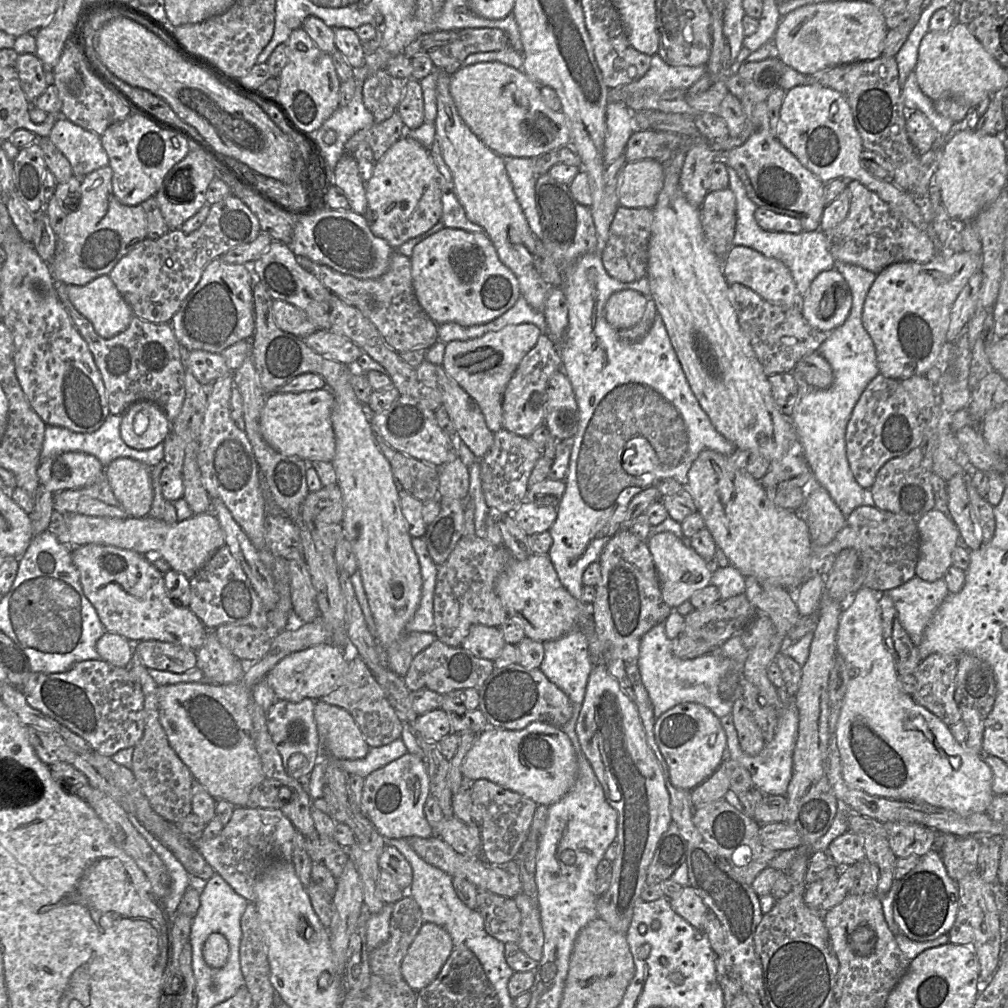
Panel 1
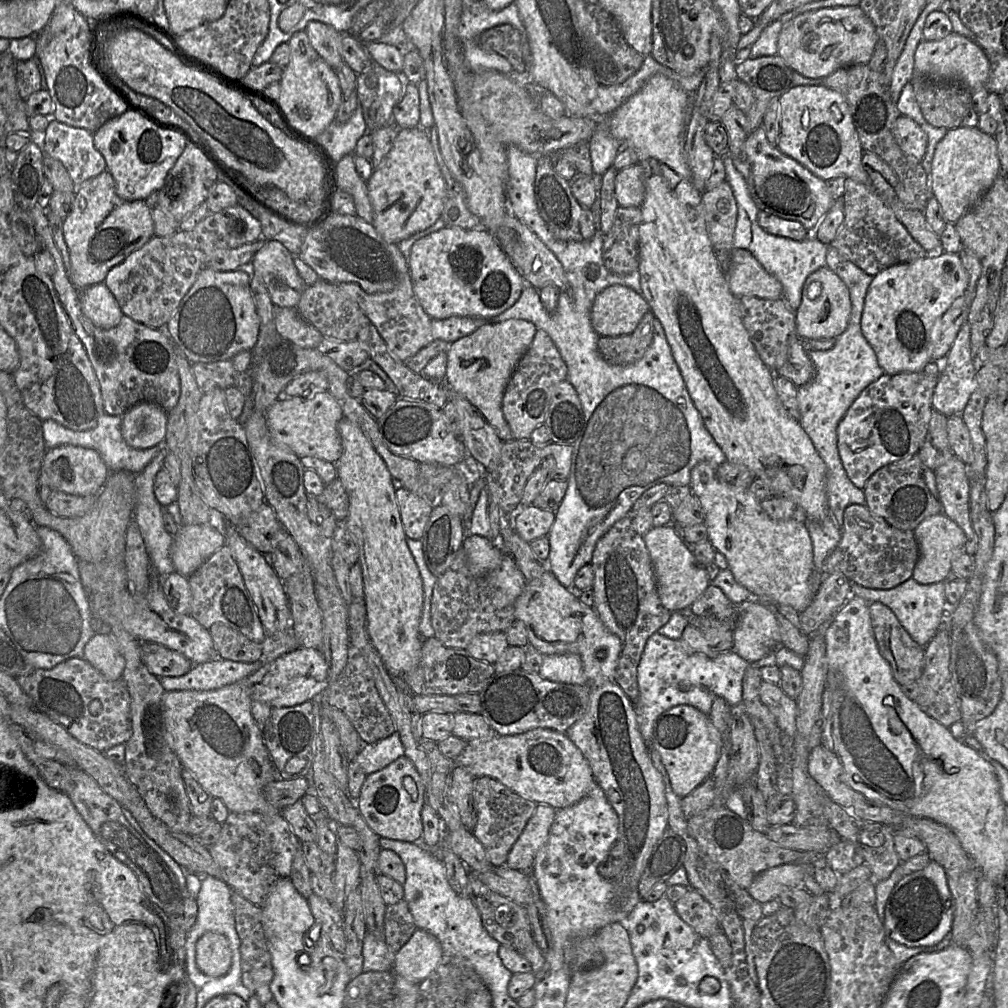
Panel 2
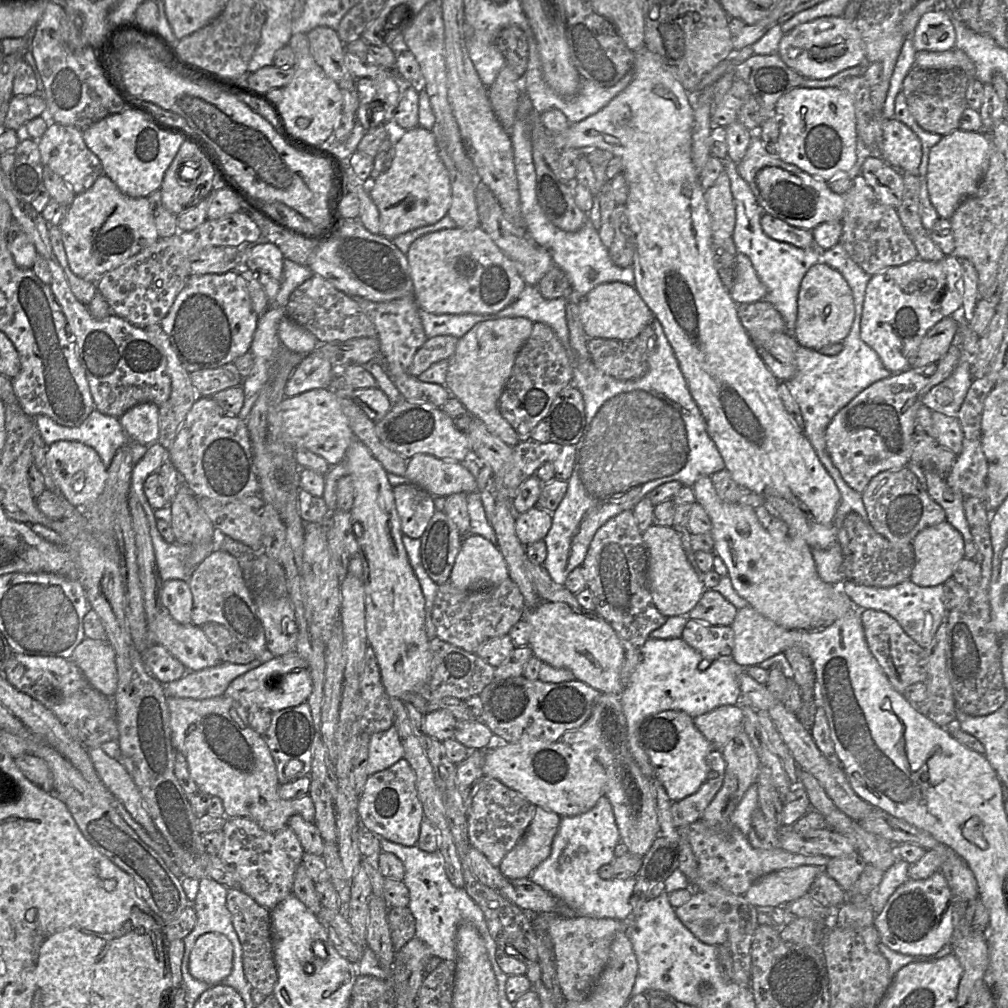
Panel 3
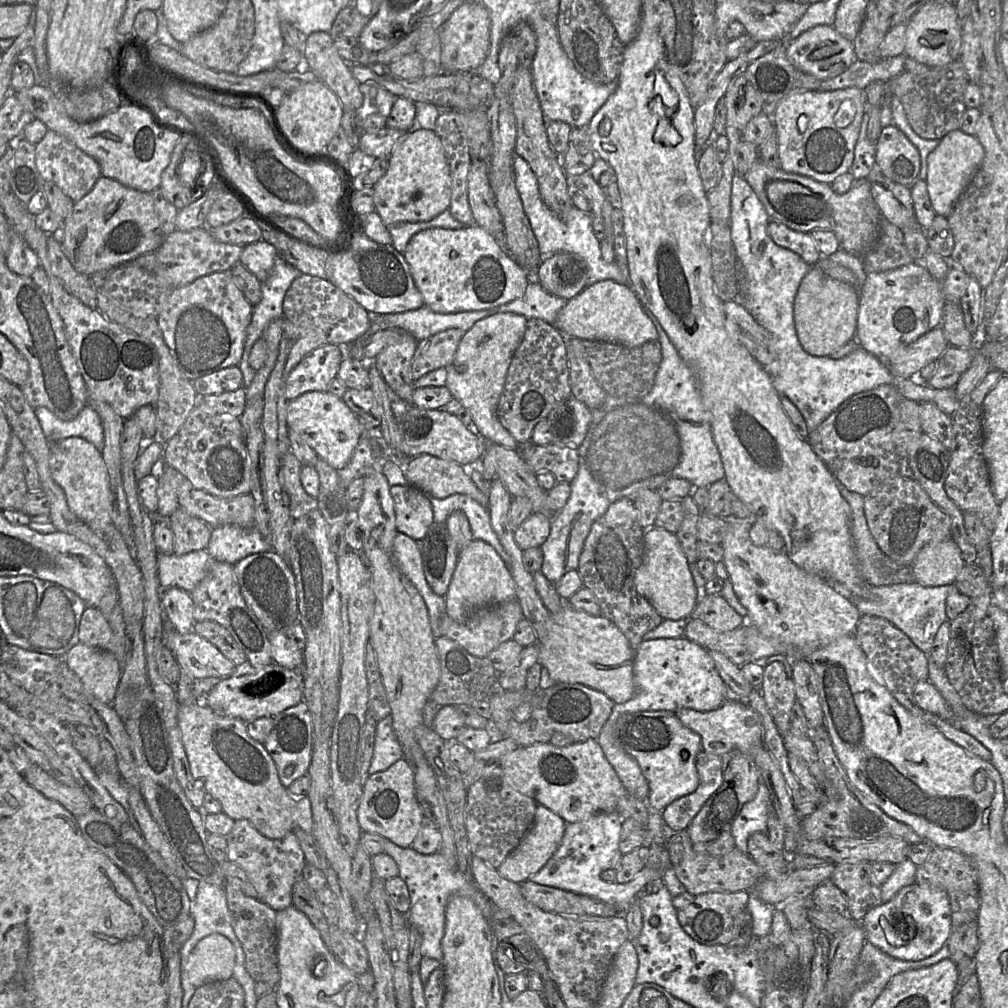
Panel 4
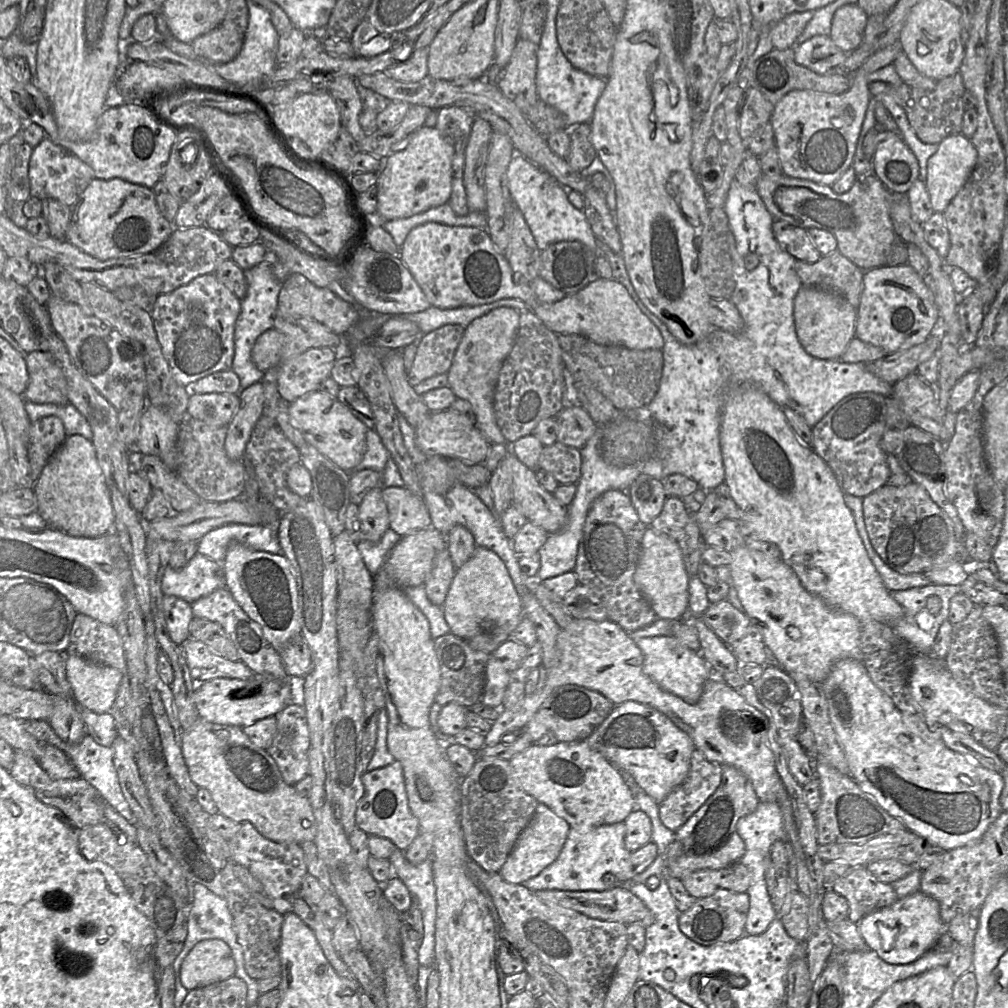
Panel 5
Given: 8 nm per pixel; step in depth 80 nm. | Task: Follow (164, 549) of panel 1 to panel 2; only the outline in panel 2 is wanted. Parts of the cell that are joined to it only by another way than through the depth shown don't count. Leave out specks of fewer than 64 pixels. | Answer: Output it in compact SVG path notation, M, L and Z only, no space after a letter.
M211 524L179 526L171 558L175 572L191 576L215 551L226 545L226 534Z

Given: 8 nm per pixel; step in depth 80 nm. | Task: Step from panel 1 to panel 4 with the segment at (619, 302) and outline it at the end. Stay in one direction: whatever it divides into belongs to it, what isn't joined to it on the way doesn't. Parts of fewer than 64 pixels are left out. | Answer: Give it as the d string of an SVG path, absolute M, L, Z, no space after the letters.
M613 280L596 282L569 299L558 313L554 326L565 337L612 342L626 347L637 347L659 338L634 289Z

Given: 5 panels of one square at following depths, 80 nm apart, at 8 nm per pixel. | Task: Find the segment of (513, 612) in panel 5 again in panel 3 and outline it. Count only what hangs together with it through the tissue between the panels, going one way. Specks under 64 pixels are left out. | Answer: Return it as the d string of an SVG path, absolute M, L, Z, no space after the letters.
M480 535L462 538L449 580L458 589L476 591L495 587L509 577L507 564L497 546Z

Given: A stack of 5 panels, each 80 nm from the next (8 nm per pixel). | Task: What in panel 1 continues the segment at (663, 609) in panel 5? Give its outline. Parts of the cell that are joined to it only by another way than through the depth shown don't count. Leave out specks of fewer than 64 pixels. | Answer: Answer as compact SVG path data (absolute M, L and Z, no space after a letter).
M661 532L650 536L647 546L657 570L663 600L670 608L675 609L685 601L689 601L696 591L711 584L713 573L707 568L707 561L692 547L686 547L681 538L673 533Z

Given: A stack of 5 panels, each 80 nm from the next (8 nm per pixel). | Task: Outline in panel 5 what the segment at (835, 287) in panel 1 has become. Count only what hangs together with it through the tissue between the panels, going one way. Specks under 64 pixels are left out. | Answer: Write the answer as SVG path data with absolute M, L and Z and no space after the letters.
M802 285L794 299L794 322L804 350L819 359L840 360L850 341L856 337L857 309L843 297L817 287Z

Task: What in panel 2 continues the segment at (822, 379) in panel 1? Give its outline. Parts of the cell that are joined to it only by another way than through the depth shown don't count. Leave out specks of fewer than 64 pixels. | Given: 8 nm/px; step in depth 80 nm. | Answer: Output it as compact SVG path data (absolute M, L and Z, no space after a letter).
M798 335L792 337L787 359L784 365L776 371L776 375L791 380L797 387L810 382L816 374L808 352L804 349L803 341Z

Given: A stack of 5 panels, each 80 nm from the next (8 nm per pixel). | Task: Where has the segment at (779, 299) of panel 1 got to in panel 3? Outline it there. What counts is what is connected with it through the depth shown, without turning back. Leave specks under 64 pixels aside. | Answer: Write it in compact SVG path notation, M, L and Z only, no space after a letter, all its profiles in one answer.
M743 253L736 256L736 278L730 290L732 299L737 303L754 303L762 300L767 288L759 279L750 259Z

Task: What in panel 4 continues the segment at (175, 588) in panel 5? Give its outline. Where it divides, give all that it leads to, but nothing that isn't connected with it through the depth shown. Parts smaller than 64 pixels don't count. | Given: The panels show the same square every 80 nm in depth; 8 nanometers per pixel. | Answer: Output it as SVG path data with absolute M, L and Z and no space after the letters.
M196 550L183 555L158 554L158 576L162 589L178 587L187 592L206 575L212 562L206 550Z

